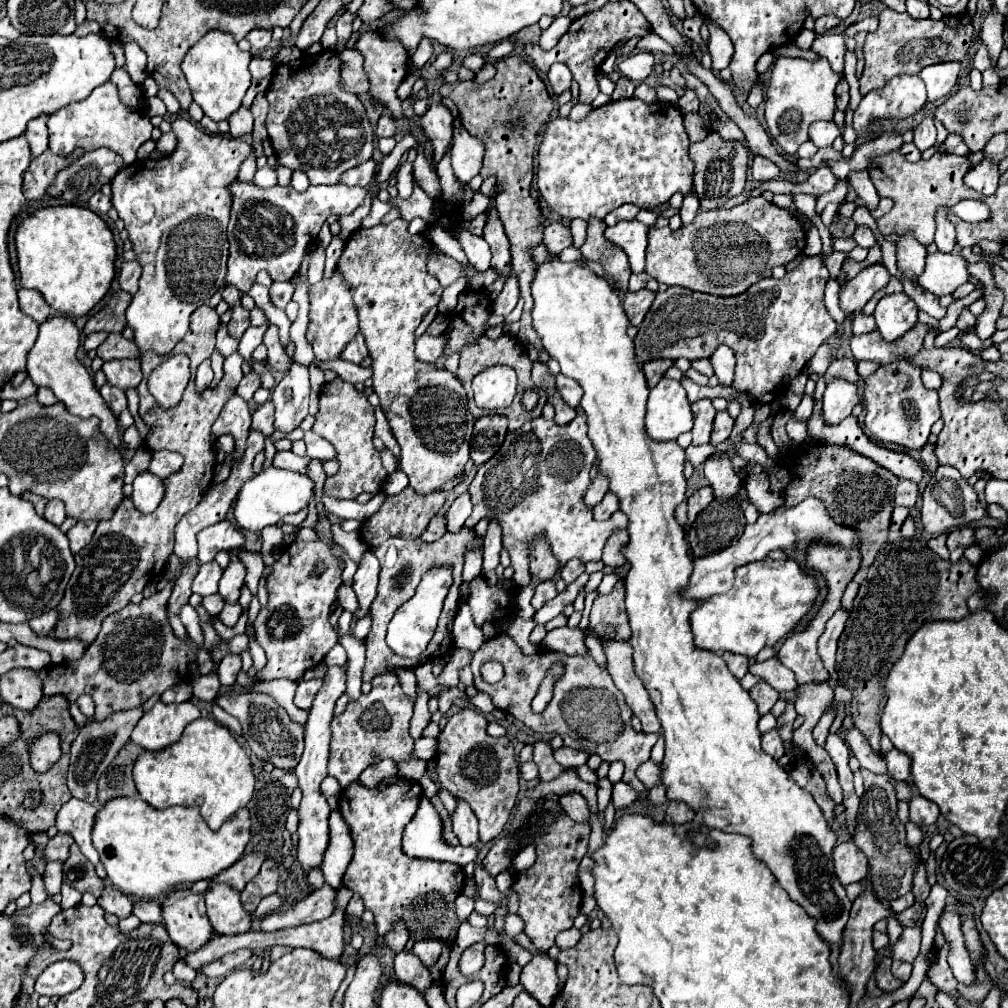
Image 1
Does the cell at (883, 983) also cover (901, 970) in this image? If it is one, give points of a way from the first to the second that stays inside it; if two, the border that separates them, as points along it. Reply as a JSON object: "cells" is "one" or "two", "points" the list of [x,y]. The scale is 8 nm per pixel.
{"cells":"two","points":[[891,959],[892,974],[896,978],[899,978],[901,981],[903,981],[903,983]]}

